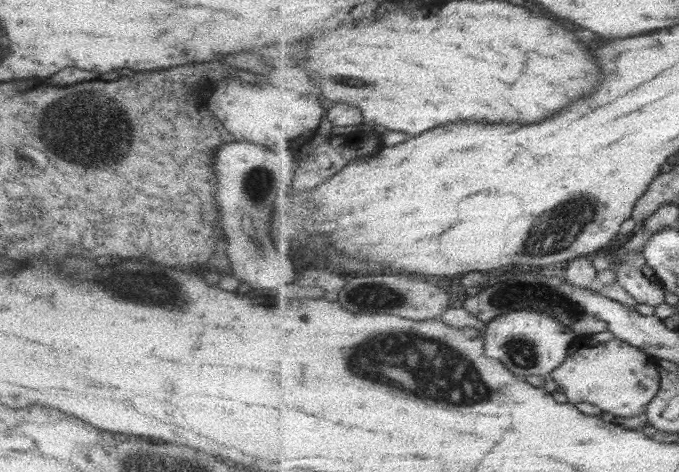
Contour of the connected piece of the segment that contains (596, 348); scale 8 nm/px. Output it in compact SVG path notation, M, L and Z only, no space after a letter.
M617 338L606 343L582 340L574 343L568 353L568 359L549 377L563 388L569 402L589 402L601 411L614 415L615 420L648 414L649 403L662 385L659 360L626 340Z

